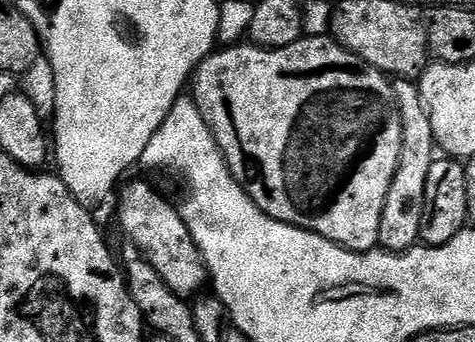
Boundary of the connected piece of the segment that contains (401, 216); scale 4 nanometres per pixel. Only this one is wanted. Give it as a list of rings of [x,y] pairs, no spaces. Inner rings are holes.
[[[401,79],[395,80],[393,86],[402,124],[402,146],[392,187],[388,187],[388,199],[384,199],[384,215],[380,215],[378,245],[388,253],[406,253],[419,244],[420,219],[424,219],[424,187],[428,187],[428,171],[432,171],[439,146],[419,86]]]

